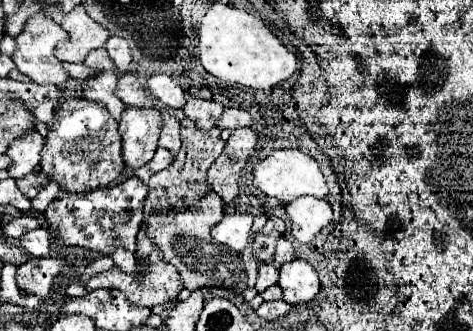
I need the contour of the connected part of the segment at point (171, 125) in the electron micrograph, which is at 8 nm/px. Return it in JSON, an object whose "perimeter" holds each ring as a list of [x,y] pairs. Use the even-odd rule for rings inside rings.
{"perimeter":[[[162,115],[164,117],[164,127],[160,133],[160,141],[158,147],[164,147],[172,153],[172,157],[178,157],[178,149],[180,149],[180,121],[176,117],[170,115]]]}

